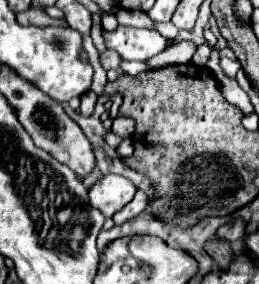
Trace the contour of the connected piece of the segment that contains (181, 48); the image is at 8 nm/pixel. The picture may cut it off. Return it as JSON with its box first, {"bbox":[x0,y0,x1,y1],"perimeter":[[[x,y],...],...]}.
{"bbox":[147,42,197,68],"perimeter":[[[175,42],[159,56],[153,56],[147,62],[147,66],[149,68],[163,68],[163,66],[171,66],[171,64],[187,64],[187,62],[191,62],[195,50],[197,50],[197,46],[193,42]]]}

